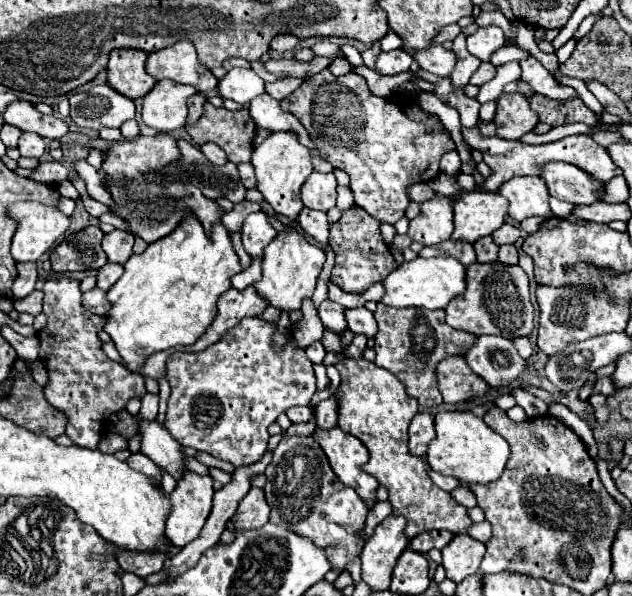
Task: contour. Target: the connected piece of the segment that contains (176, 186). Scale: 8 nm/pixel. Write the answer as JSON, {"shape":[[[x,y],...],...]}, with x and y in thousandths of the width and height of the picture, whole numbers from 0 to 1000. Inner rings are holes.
{"shape":[[[247,225],[247,228],[218,228],[215,235],[196,235],[184,238],[180,245],[171,245],[165,252],[165,272],[161,272],[161,289],[165,289],[165,315],[174,322],[180,346],[174,349],[177,359],[190,362],[193,369],[203,372],[203,389],[225,399],[228,406],[241,409],[269,389],[282,383],[282,376],[291,369],[291,352],[301,356],[304,362],[316,366],[313,372],[323,379],[323,386],[332,393],[335,379],[348,372],[354,352],[339,339],[329,336],[310,312],[304,309],[288,309],[288,305],[237,305],[228,295],[241,289],[253,289],[272,272],[285,265],[285,252],[278,245],[278,232],[269,225]]]}

